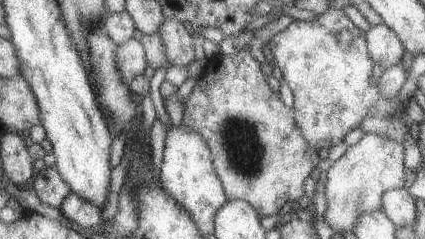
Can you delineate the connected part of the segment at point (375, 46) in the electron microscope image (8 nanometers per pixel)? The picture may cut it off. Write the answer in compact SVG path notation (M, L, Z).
M380 24L372 26L364 35L373 64L378 64L385 70L400 62L404 48L393 30Z

